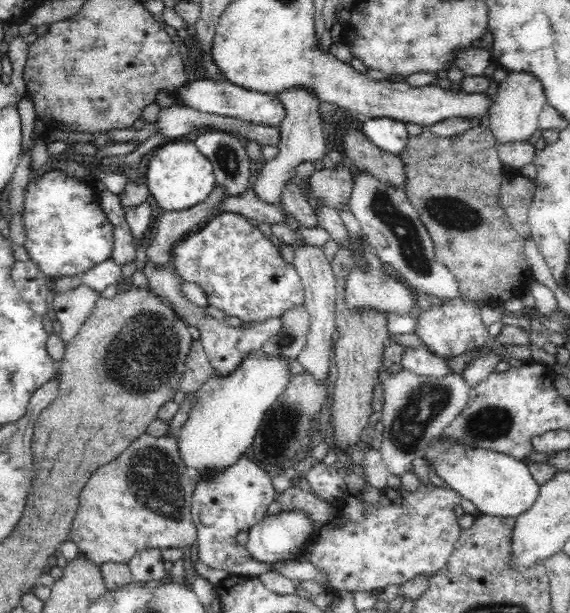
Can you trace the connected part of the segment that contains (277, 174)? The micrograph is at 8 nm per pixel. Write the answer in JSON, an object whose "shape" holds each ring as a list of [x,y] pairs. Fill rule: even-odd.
{"shape":[[[288,89],[278,95],[282,109],[284,109],[284,119],[278,127],[280,131],[280,141],[278,141],[278,155],[262,165],[262,171],[258,173],[258,179],[254,183],[254,195],[266,203],[266,205],[280,205],[282,203],[282,193],[288,181],[296,179],[296,169],[302,161],[312,161],[320,165],[322,157],[326,155],[326,145],[324,145],[324,123],[322,115],[318,113],[320,101],[304,89]]]}

